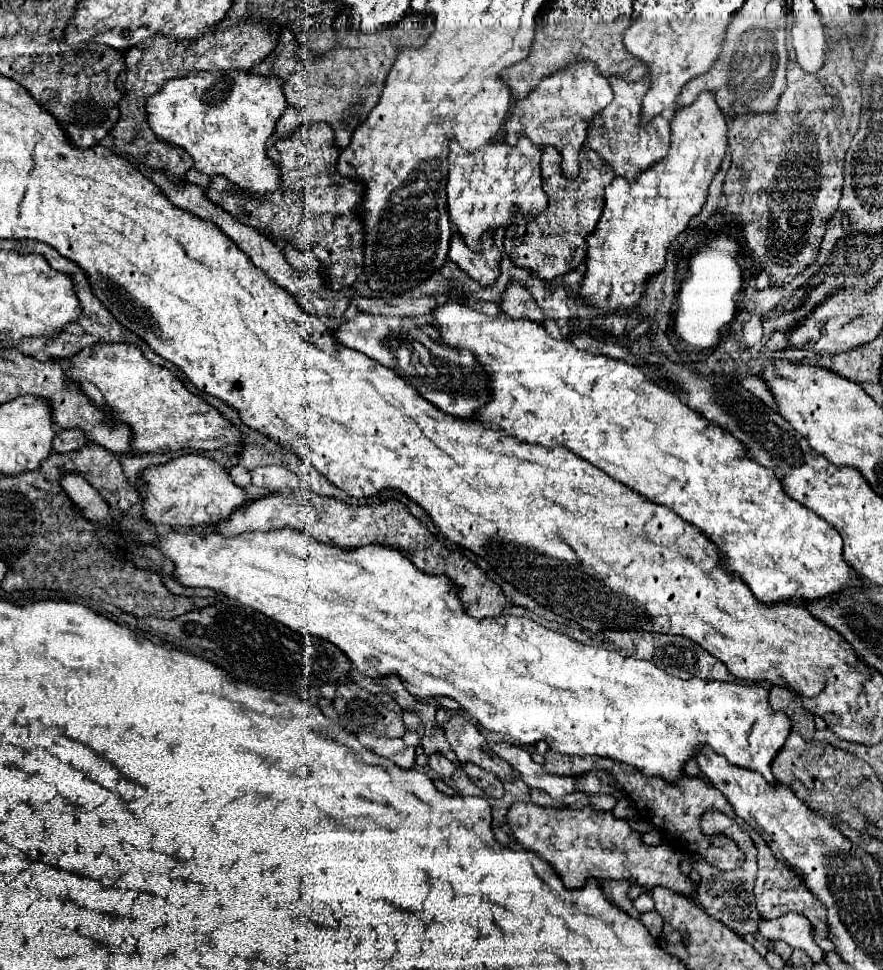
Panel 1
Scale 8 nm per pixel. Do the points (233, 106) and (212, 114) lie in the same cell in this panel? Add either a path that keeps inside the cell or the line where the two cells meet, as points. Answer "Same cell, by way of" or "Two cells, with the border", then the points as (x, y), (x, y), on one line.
Same cell, by way of (220, 114)

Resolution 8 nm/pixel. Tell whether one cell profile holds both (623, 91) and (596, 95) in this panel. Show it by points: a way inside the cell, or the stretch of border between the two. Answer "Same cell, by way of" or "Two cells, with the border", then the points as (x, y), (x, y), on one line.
Two cells, with the border (586, 143), (588, 129), (591, 127), (592, 119), (597, 114), (600, 114), (613, 101), (613, 91), (610, 87), (610, 82), (608, 81), (608, 78)

